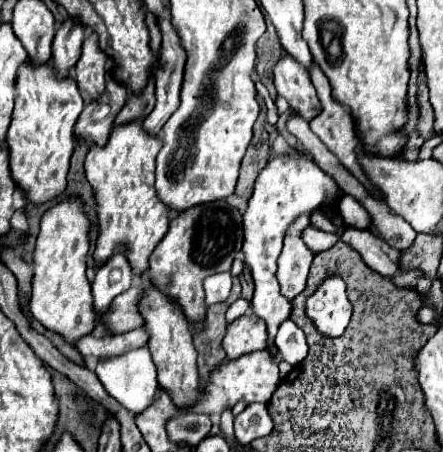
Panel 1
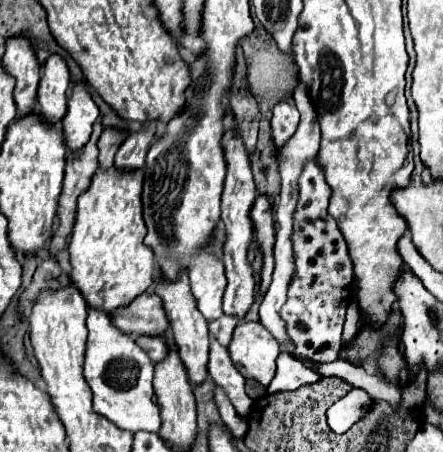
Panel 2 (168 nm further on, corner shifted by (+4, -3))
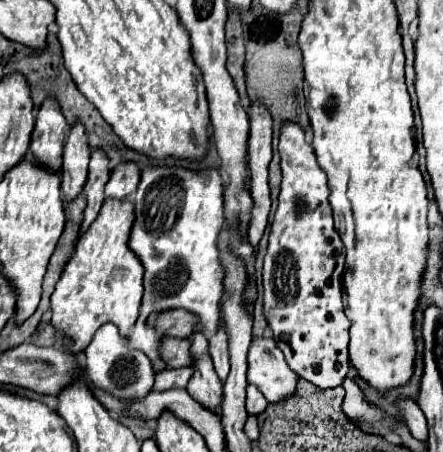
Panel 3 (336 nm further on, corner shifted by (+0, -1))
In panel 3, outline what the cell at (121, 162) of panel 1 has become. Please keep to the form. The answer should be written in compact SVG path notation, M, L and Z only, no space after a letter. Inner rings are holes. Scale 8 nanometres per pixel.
M130 197L106 199L94 223L80 235L76 251L56 283L56 291L52 293L52 325L74 341L74 353L84 351L96 329L104 323L114 323L122 335L128 335L140 315L144 265L128 247L132 227L134 203Z

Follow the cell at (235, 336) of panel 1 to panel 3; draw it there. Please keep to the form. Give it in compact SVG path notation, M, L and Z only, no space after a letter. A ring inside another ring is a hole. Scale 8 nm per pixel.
M252 337L248 351L248 383L254 383L268 403L294 393L298 375L286 365L272 337Z

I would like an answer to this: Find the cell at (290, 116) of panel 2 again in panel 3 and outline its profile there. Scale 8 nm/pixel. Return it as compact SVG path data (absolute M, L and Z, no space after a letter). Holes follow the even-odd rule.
M284 121L280 129L282 157L282 191L278 197L278 211L270 231L268 253L264 257L264 315L274 331L274 341L286 357L288 367L306 381L328 389L342 385L348 373L348 327L350 321L342 307L342 277L346 269L346 255L340 235L334 227L332 207L328 203L328 175L320 169L312 147L304 139L304 131L294 121Z

